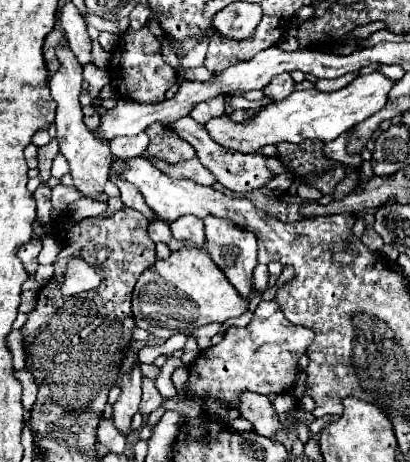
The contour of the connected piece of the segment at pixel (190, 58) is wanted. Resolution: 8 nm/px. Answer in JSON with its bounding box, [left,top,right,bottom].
[180,39,209,69]

